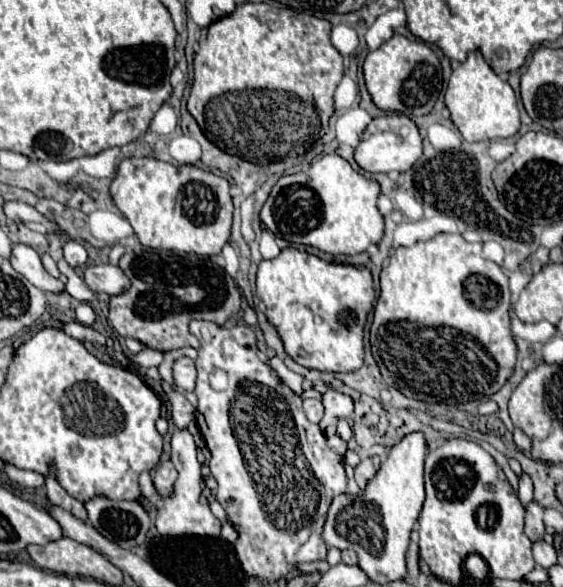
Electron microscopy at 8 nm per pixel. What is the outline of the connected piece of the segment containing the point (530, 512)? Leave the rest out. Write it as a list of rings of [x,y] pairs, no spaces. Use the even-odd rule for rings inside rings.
[[[531,502],[525,508],[525,534],[531,542],[543,540],[545,534],[545,524],[543,524],[543,508],[537,502]]]

